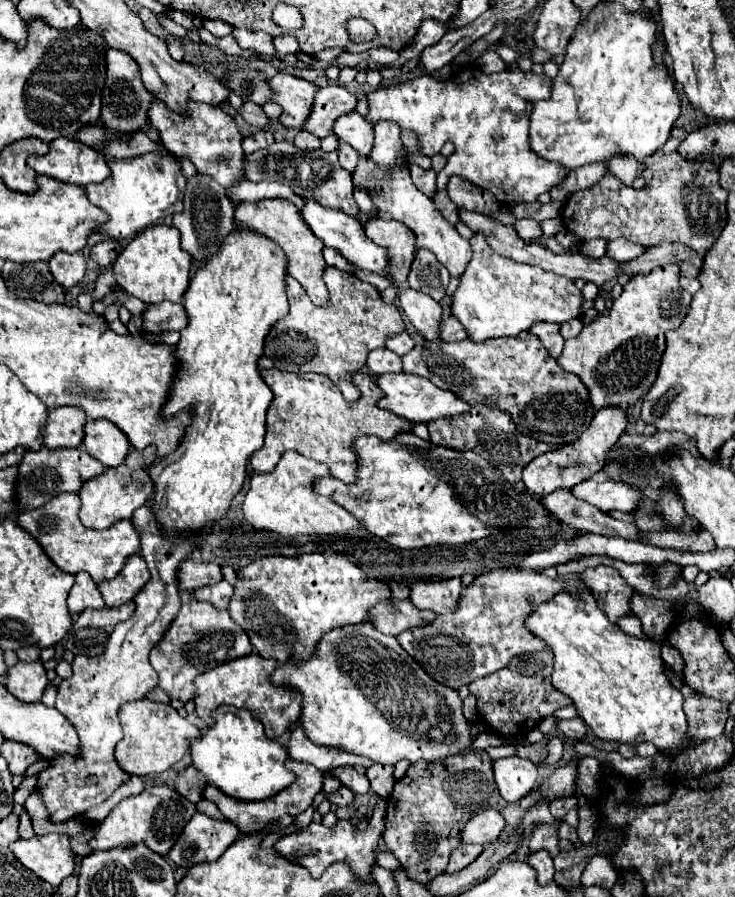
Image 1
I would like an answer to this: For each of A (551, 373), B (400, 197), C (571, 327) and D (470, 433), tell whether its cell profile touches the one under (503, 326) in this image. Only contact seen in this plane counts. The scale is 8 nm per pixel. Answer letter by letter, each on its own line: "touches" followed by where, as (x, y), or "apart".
A: touches (495, 337)
B: touches (470, 257)
C: touches (570, 319)
D: apart

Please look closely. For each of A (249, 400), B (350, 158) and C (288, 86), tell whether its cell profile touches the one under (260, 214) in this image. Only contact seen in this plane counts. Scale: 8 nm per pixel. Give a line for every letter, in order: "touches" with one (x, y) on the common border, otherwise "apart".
A: touches (269, 239)
B: apart
C: apart

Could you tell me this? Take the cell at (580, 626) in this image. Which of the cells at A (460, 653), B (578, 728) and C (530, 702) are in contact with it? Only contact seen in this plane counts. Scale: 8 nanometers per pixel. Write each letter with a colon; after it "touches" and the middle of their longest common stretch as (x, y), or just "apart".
A: touches (533, 610)
B: touches (584, 722)
C: touches (550, 678)

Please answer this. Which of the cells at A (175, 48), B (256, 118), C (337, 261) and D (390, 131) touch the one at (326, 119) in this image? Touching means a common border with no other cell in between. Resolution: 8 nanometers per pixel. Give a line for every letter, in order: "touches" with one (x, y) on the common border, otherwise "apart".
A: apart
B: apart
C: apart
D: apart

